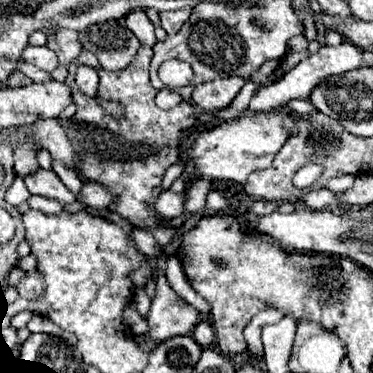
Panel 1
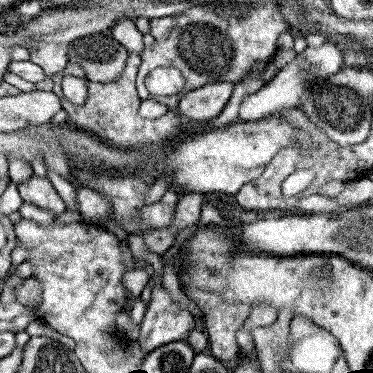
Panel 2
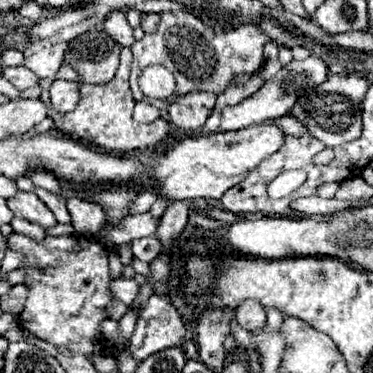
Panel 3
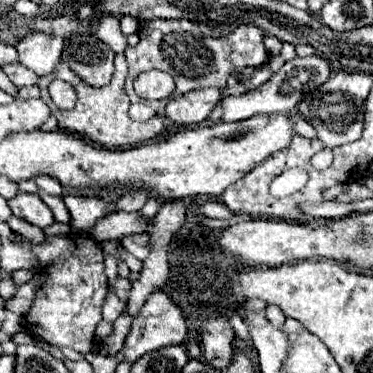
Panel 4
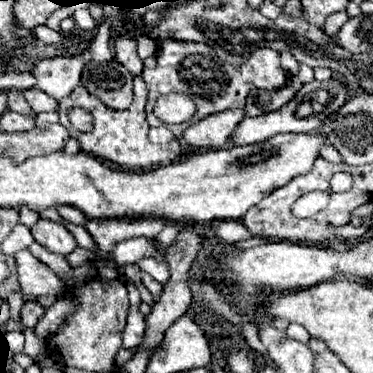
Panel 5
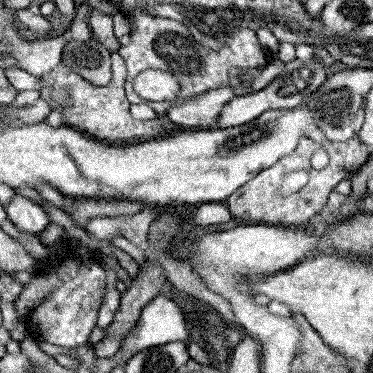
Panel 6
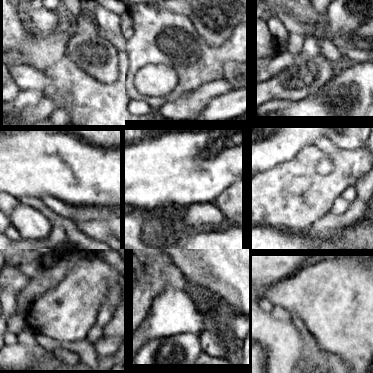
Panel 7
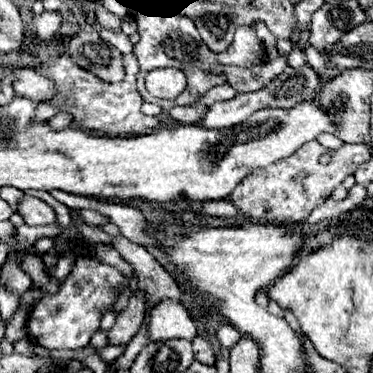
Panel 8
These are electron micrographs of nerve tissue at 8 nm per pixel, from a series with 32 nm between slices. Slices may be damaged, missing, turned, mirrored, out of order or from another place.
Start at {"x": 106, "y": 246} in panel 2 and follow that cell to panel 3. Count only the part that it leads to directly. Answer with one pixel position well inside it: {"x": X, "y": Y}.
{"x": 68, "y": 275}

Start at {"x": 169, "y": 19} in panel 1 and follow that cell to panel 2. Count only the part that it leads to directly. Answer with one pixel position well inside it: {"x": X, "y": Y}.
{"x": 160, "y": 29}

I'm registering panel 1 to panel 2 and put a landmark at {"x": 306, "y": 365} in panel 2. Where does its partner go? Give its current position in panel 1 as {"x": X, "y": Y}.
{"x": 312, "y": 364}

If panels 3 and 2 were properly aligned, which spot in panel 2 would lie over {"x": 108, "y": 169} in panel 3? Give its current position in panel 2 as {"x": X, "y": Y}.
{"x": 115, "y": 159}

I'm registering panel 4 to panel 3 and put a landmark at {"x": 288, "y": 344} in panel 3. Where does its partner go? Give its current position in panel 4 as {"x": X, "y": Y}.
{"x": 287, "y": 347}

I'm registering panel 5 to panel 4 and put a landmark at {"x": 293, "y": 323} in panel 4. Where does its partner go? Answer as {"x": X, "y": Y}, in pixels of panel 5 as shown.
{"x": 315, "y": 344}

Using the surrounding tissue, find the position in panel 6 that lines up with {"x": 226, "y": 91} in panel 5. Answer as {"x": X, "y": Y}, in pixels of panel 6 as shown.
{"x": 206, "y": 71}

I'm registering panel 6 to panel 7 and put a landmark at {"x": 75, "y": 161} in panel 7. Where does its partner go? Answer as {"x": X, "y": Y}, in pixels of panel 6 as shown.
{"x": 79, "y": 154}

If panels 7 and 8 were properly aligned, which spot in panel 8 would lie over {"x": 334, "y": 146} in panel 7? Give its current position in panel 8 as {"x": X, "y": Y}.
{"x": 334, "y": 140}

